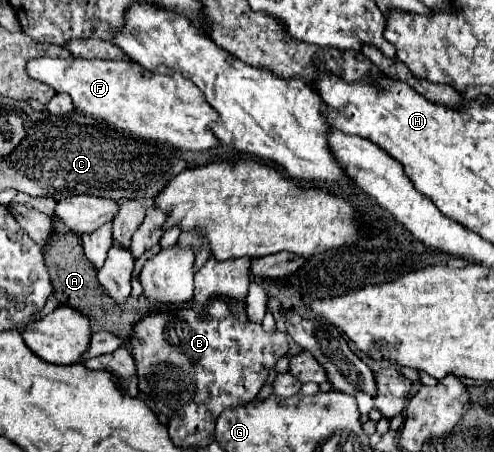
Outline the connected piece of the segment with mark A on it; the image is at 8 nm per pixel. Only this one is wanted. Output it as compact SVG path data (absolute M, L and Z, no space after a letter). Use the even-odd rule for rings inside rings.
M54 216L54 222L56 222L54 238L50 240L50 246L46 246L46 250L44 250L44 262L46 262L46 268L48 268L50 278L52 278L54 296L60 302L78 310L80 314L88 316L92 332L100 332L100 330L112 332L124 342L124 346L128 346L130 338L134 334L134 324L138 324L140 320L144 320L150 314L150 306L146 306L146 300L142 296L140 298L128 298L128 302L124 302L122 306L110 302L110 296L102 290L102 286L96 278L94 266L90 266L90 262L86 260L86 256L82 252L80 236L66 230L66 226L62 226L62 222L58 222L56 216Z

